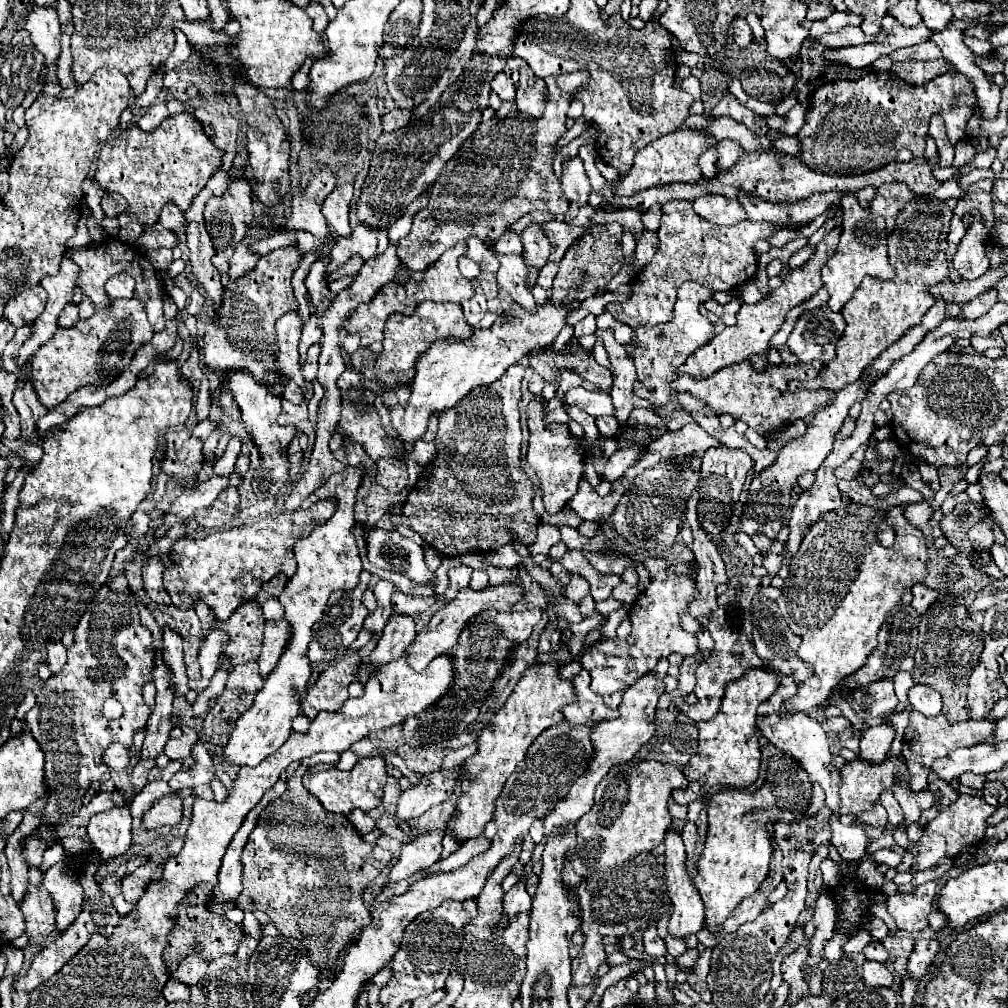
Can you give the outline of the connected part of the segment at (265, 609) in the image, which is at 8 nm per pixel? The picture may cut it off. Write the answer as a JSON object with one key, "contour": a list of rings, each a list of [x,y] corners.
{"contour":[[[270,598],[264,606],[262,606],[262,614],[266,620],[280,620],[284,616],[284,608],[278,602],[278,598]]]}

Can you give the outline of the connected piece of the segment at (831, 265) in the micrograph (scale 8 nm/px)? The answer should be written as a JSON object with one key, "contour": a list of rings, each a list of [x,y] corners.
{"contour":[[[846,192],[846,196],[842,196],[840,208],[844,210],[840,244],[836,248],[836,254],[822,268],[822,282],[830,294],[828,308],[834,312],[840,312],[844,308],[844,304],[858,290],[864,276],[876,276],[882,280],[890,280],[894,276],[894,268],[888,264],[888,256],[886,256],[886,236],[888,234],[886,234],[884,218],[862,208],[856,200],[856,194],[852,194],[852,192]]]}

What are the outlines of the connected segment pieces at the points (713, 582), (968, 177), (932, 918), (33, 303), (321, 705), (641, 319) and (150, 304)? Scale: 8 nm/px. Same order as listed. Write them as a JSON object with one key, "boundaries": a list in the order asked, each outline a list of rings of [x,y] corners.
{"boundaries":[[[[694,492],[686,502],[686,520],[688,520],[688,524],[692,528],[692,536],[694,536],[692,550],[694,550],[696,562],[700,564],[700,570],[696,576],[696,582],[700,588],[700,598],[692,600],[692,604],[688,608],[690,616],[694,616],[694,618],[708,616],[710,612],[714,612],[716,600],[718,600],[716,586],[728,582],[720,550],[714,544],[712,536],[702,528],[702,524],[698,520],[698,508],[696,506],[698,506],[698,494]]],[[[975,169],[974,171],[964,174],[960,179],[960,190],[962,192],[966,192],[966,188],[970,186],[970,184],[975,183],[979,180],[990,179],[993,180],[995,177],[994,172],[989,169]]],[[[934,908],[934,910],[930,912],[928,922],[930,922],[930,928],[932,928],[934,932],[946,928],[946,916],[942,916],[942,912],[938,912],[938,908]]],[[[34,284],[34,288],[24,288],[20,294],[16,294],[14,298],[8,300],[6,308],[4,308],[4,316],[16,326],[24,326],[24,324],[32,324],[44,310],[46,306],[46,290],[40,284]]],[[[350,654],[324,670],[314,688],[306,692],[302,700],[302,712],[308,718],[314,718],[320,710],[338,710],[348,698],[348,684],[356,680],[358,662],[360,658]]],[[[670,200],[662,206],[662,220],[658,228],[658,250],[650,264],[644,268],[644,272],[638,274],[638,278],[632,282],[632,298],[622,302],[622,304],[608,304],[606,310],[620,322],[638,328],[638,326],[654,326],[660,322],[672,320],[672,308],[674,308],[674,298],[676,298],[676,288],[686,282],[694,280],[698,284],[708,286],[714,292],[726,292],[734,290],[736,286],[742,286],[744,282],[752,280],[756,274],[756,252],[754,252],[754,242],[760,238],[770,238],[778,232],[778,224],[756,224],[752,220],[744,220],[742,224],[734,226],[716,226],[710,224],[708,220],[702,220],[690,200]]],[[[106,240],[102,244],[92,244],[92,246],[84,246],[84,248],[72,248],[68,250],[68,256],[80,266],[80,276],[78,276],[78,286],[82,286],[84,294],[92,300],[96,310],[102,310],[104,306],[110,304],[110,298],[104,292],[104,282],[120,272],[132,274],[136,280],[136,298],[144,302],[144,306],[148,308],[148,320],[154,328],[154,332],[164,330],[164,314],[162,314],[162,290],[164,286],[158,282],[156,272],[152,268],[152,264],[148,262],[146,254],[138,248],[130,248],[126,244],[122,244],[120,240]]]]}

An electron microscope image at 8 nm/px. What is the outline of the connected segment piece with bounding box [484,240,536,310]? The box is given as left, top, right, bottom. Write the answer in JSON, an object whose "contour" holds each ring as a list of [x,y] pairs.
{"contour":[[[484,242],[486,248],[498,258],[500,262],[500,270],[498,270],[498,288],[506,290],[510,294],[510,298],[522,306],[526,306],[526,310],[534,310],[534,298],[530,294],[530,288],[526,288],[526,266],[522,256],[518,254],[498,254],[494,244],[496,242]]]}

